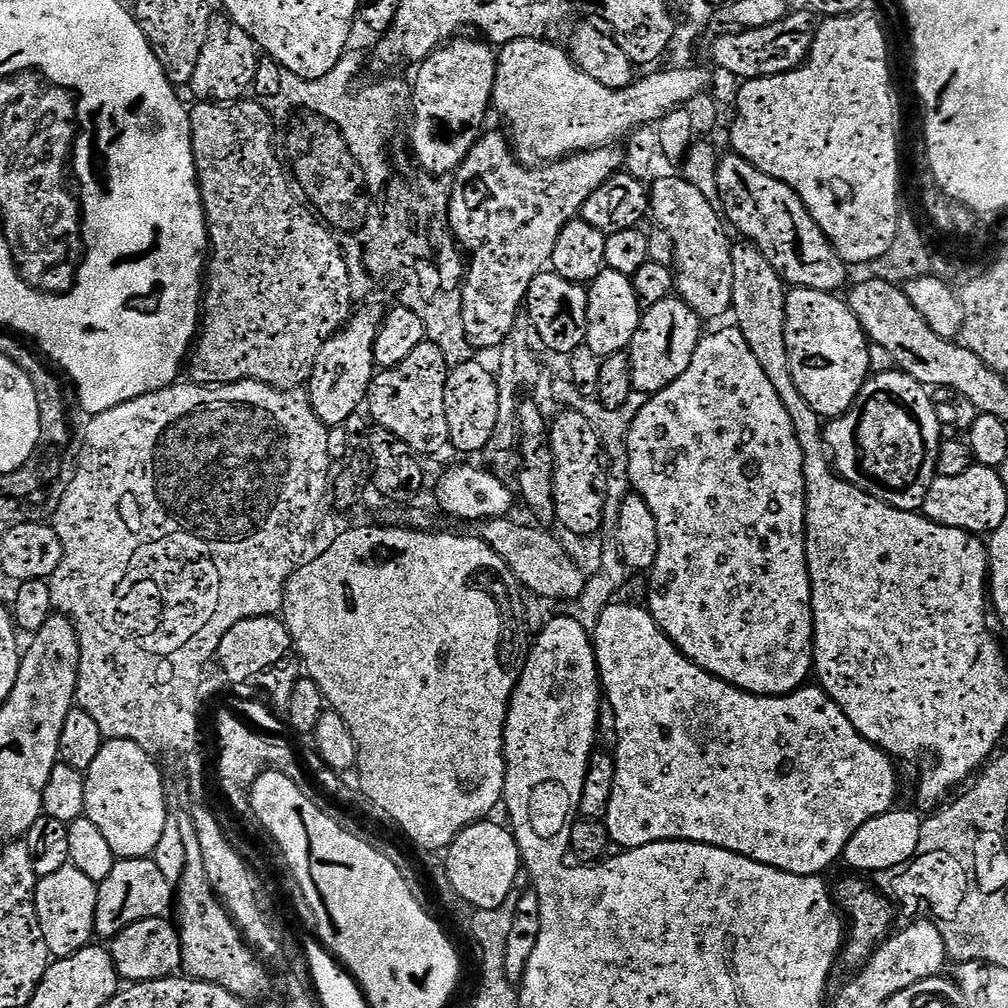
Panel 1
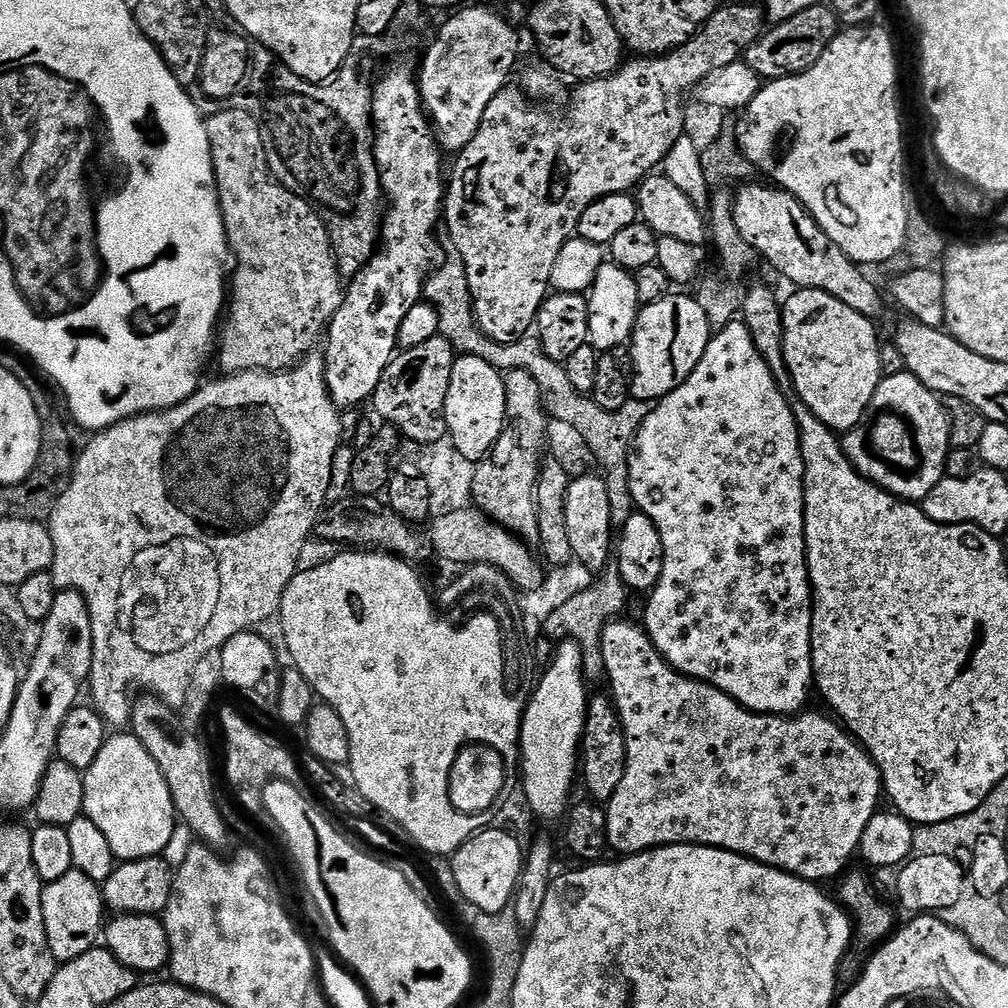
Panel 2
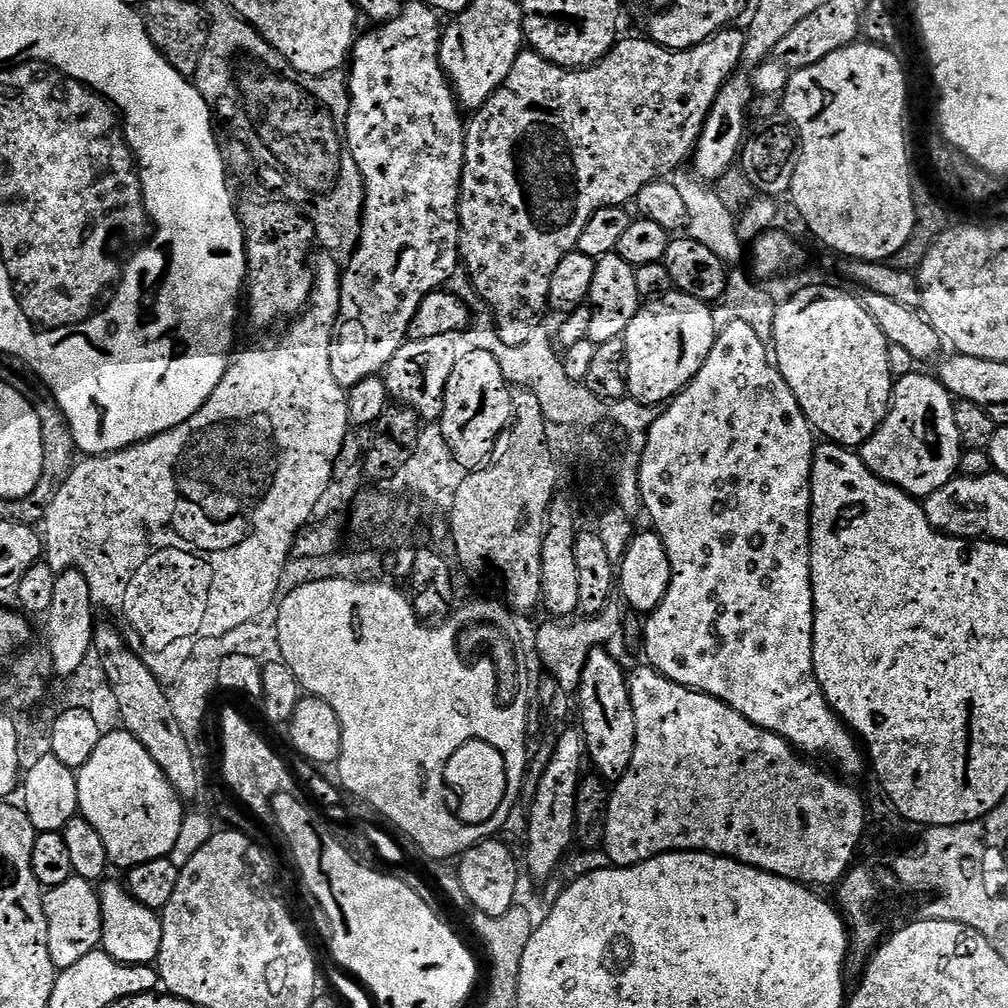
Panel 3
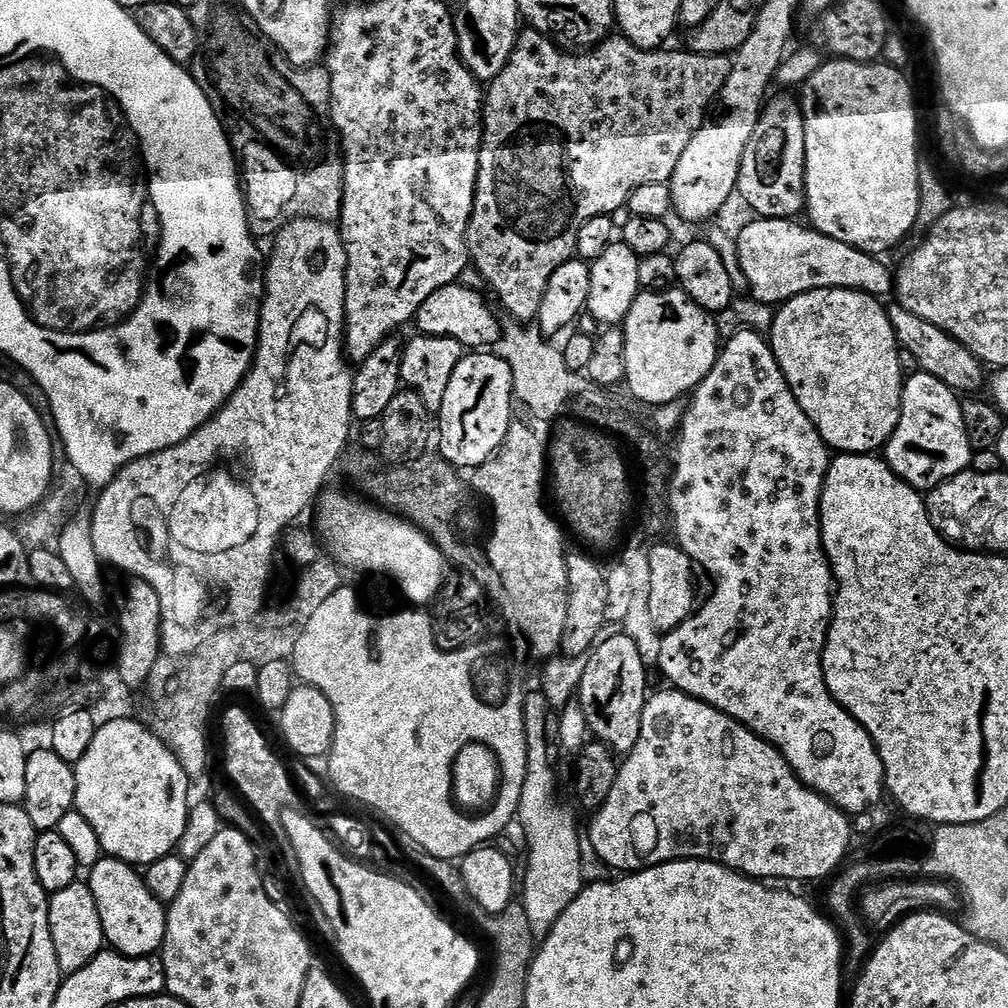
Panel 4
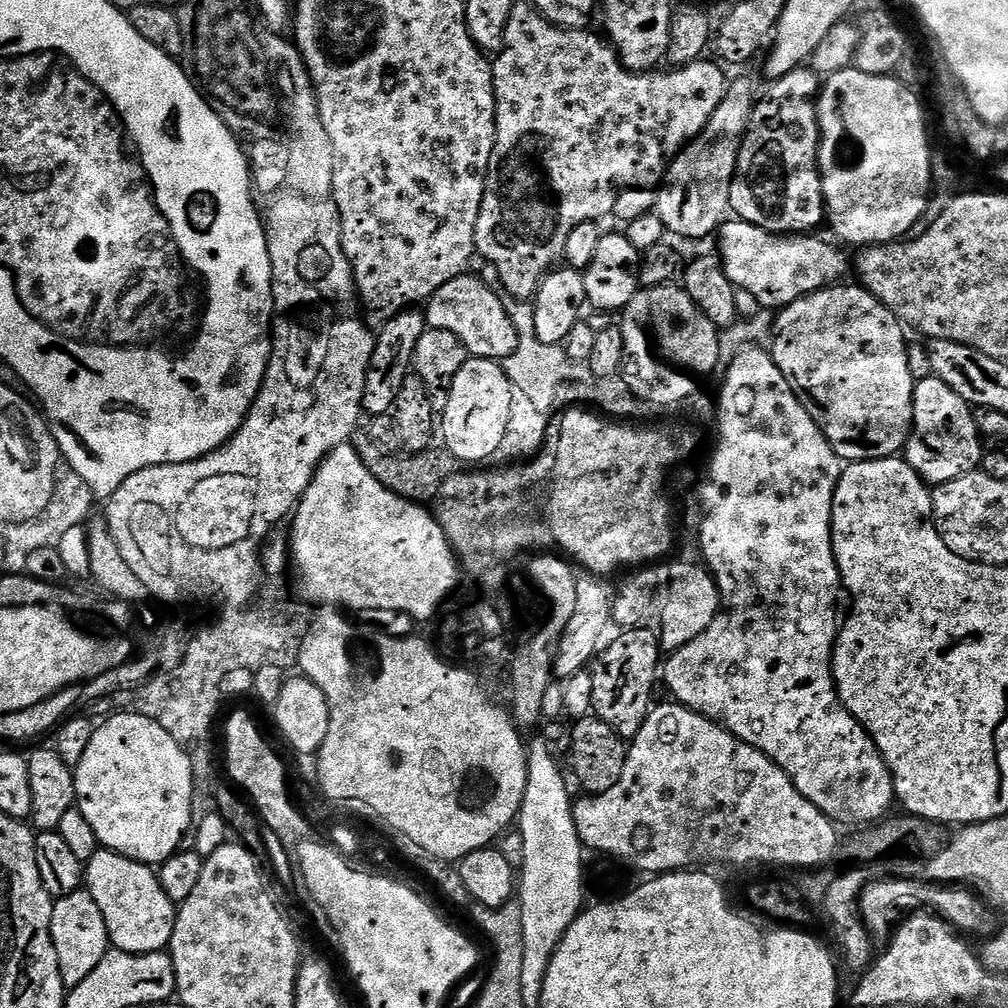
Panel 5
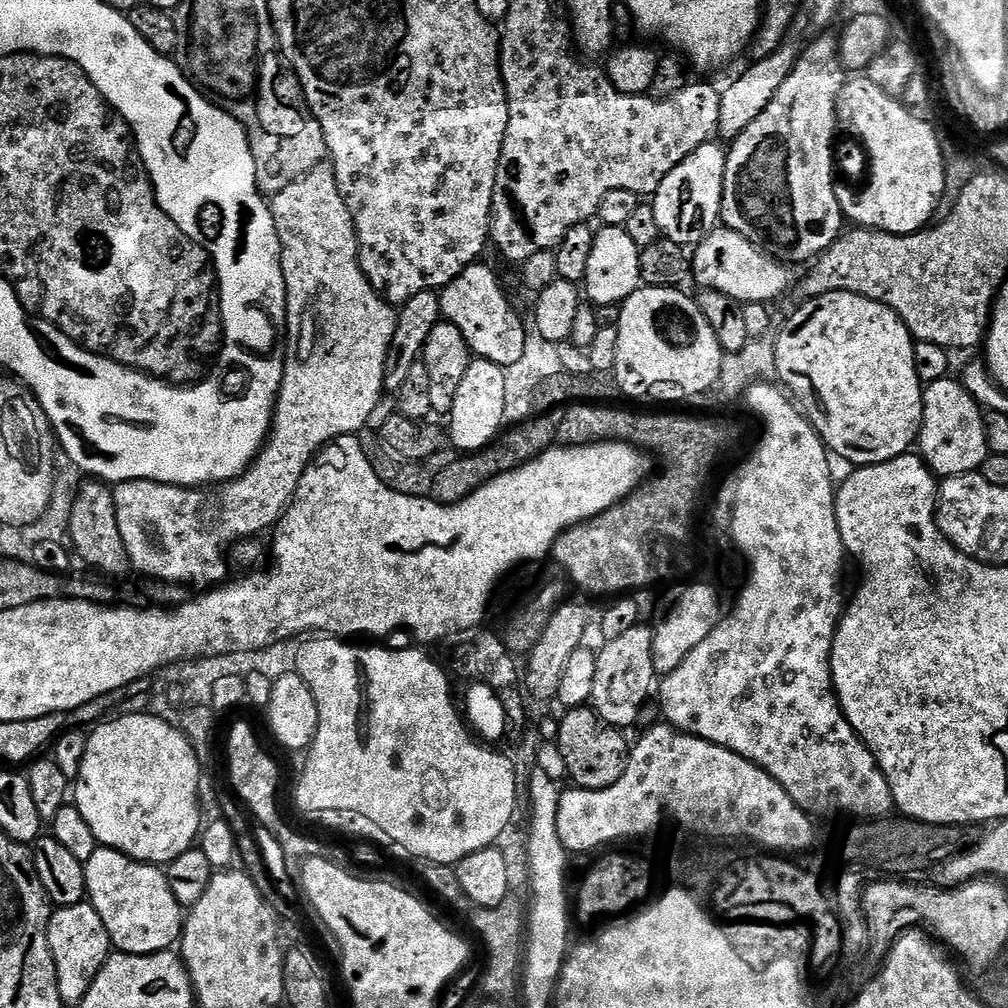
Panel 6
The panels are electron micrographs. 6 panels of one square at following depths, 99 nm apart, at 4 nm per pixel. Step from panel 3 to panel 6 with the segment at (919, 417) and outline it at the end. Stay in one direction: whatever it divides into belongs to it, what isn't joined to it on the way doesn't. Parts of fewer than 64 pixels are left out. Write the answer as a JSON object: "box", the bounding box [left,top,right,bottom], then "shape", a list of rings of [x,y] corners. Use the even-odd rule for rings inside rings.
{"box":[918,379,990,478],"shape":[[[959,379],[939,380],[925,387],[918,452],[924,463],[940,478],[977,471],[990,455],[986,446],[984,412]]]}

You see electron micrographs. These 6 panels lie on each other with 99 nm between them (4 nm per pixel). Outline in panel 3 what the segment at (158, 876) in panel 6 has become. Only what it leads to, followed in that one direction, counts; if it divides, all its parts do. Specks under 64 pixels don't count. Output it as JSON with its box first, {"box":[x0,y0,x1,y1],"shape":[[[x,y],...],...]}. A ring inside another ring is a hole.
{"box":[99,878,162,964],"shape":[[[108,878],[99,885],[100,905],[102,906],[103,951],[123,964],[147,964],[160,959],[162,946],[162,919],[157,909],[148,908],[137,900],[123,883]]]}

